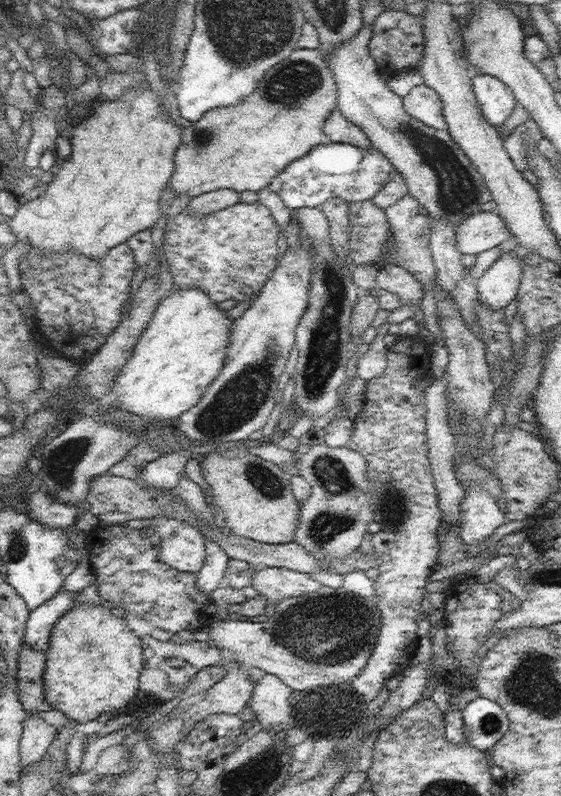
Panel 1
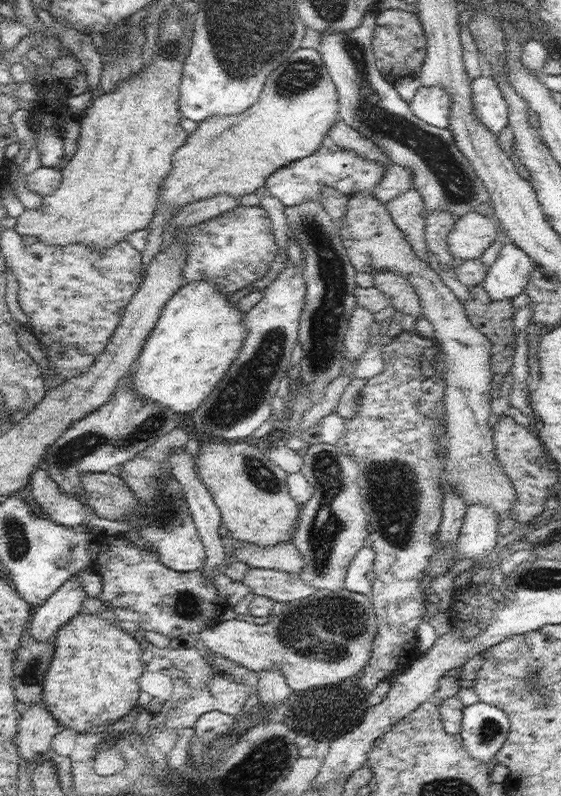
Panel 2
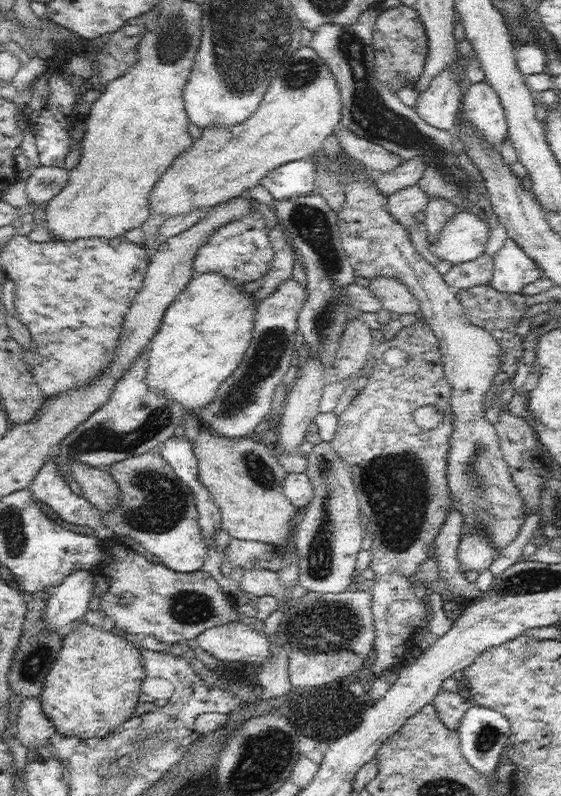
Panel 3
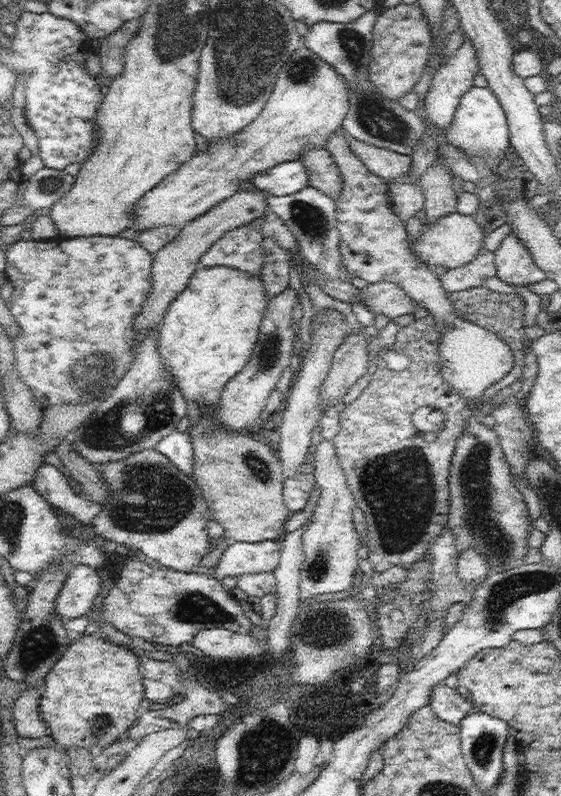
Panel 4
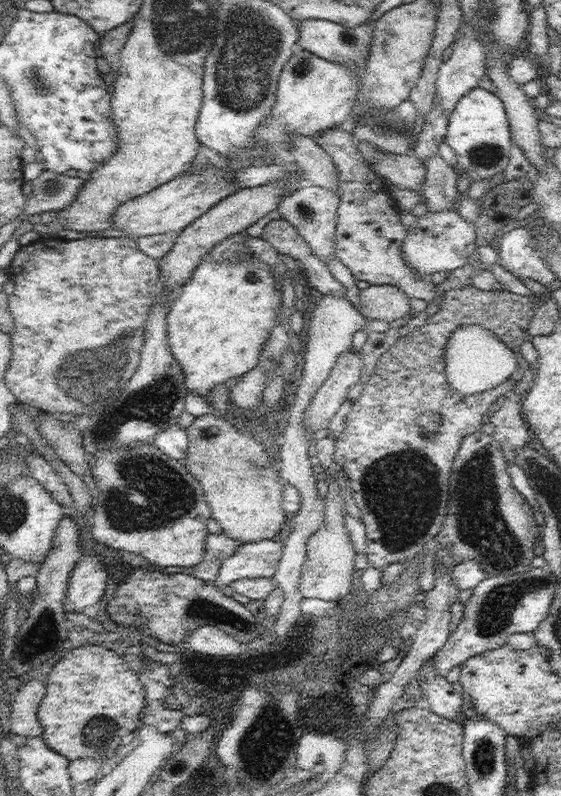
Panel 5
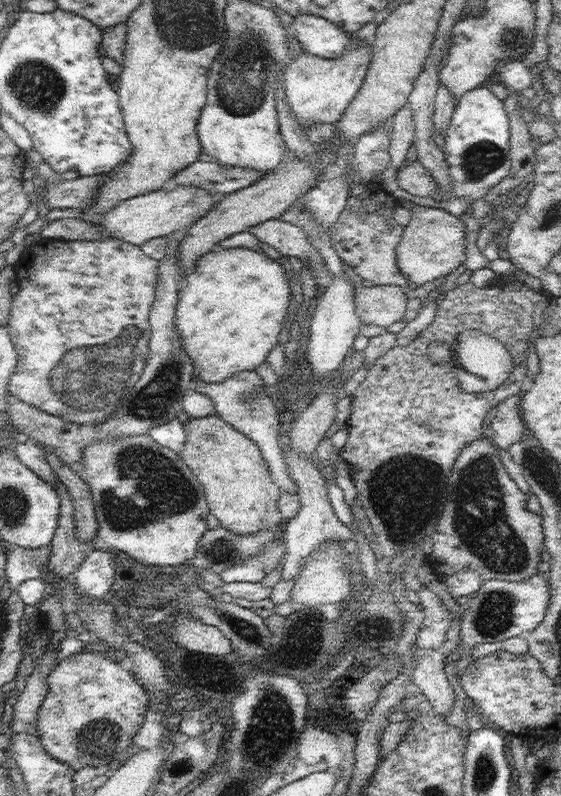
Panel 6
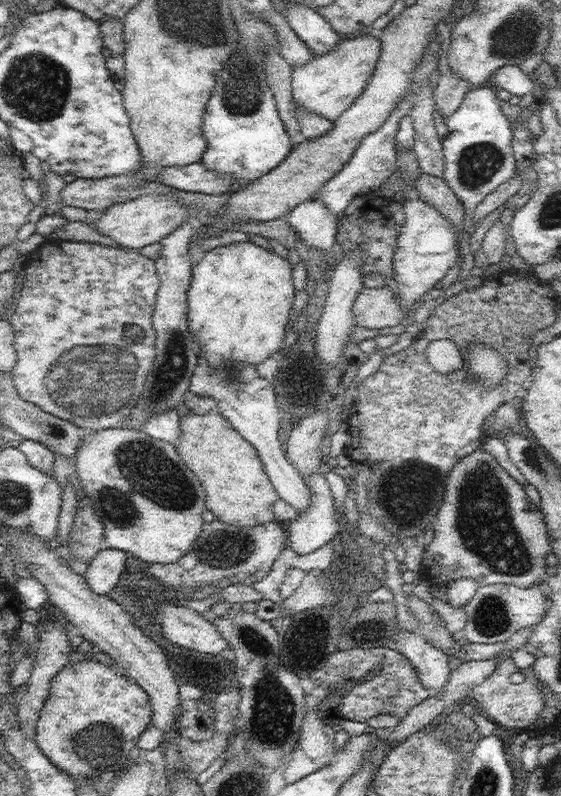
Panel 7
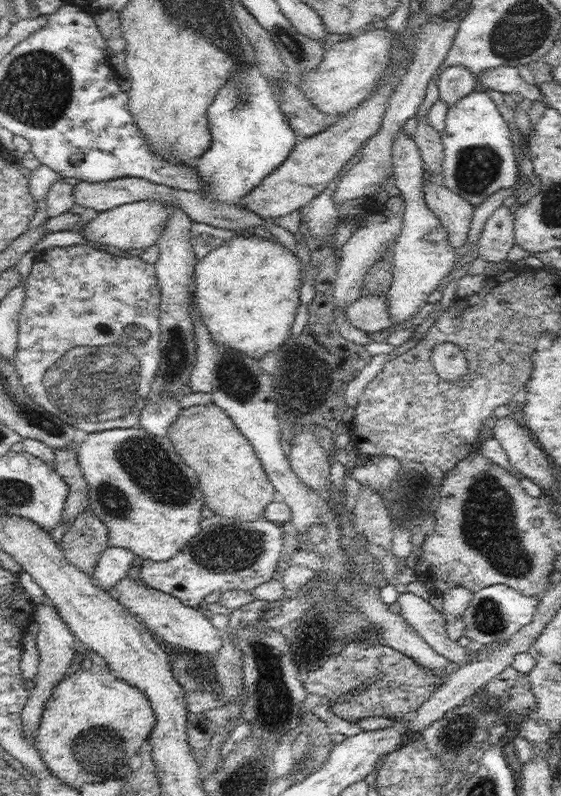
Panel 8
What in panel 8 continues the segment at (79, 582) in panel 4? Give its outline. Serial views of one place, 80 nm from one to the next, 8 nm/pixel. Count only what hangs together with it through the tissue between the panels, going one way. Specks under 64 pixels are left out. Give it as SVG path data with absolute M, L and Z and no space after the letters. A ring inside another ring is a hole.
M112 546L107 548L97 562L92 576L93 582L105 591L114 589L115 584L126 577L126 572L130 570L135 556L127 548Z

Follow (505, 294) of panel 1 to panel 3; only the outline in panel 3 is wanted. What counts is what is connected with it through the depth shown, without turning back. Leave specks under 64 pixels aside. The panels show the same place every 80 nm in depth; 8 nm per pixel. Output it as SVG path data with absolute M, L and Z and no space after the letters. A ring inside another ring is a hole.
M507 238L502 249L493 257L494 273L489 286L504 294L521 293L523 288L542 278L543 272L532 266L526 252L514 242L514 239Z

